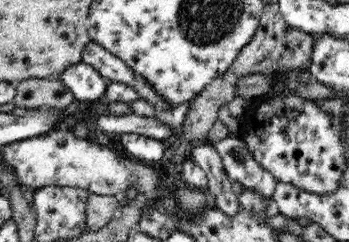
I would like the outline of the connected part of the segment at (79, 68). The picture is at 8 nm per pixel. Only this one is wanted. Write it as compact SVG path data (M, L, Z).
M84 61L72 64L56 78L60 79L74 95L75 100L93 101L104 96L108 80Z

